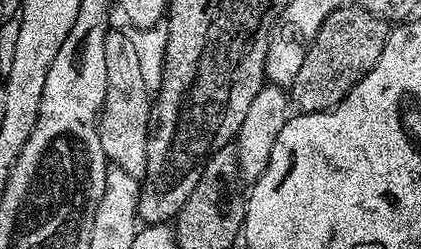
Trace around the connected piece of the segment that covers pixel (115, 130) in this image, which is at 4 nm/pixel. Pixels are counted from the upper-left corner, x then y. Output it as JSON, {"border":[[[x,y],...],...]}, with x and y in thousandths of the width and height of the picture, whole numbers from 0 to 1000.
{"border":[[[297,145],[271,149],[254,149],[247,177],[247,273],[257,273],[257,321],[252,325],[252,382],[242,422],[242,454],[233,462],[233,542],[254,639],[268,663],[283,667],[304,707],[335,719],[347,691],[347,582],[356,558],[354,482],[361,378],[342,337],[330,233],[323,229],[314,177]]]}

